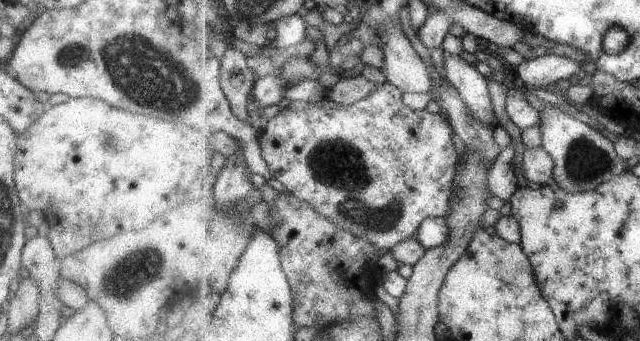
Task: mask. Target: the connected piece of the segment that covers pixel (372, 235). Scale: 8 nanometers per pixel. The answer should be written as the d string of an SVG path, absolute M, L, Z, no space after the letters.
M385 81L365 98L346 106L328 99L320 99L316 102L295 100L286 108L283 108L275 117L269 119L266 126L261 129L259 143L261 157L264 159L263 169L268 178L276 178L287 191L295 194L299 199L312 203L324 216L338 223L342 228L351 230L355 235L370 239L383 251L391 251L401 241L410 237L416 237L421 224L429 218L445 217L451 209L452 191L454 190L454 175L460 161L457 157L457 147L453 141L452 123L443 114L429 113L426 110L414 110L407 107L404 102L401 88Z

